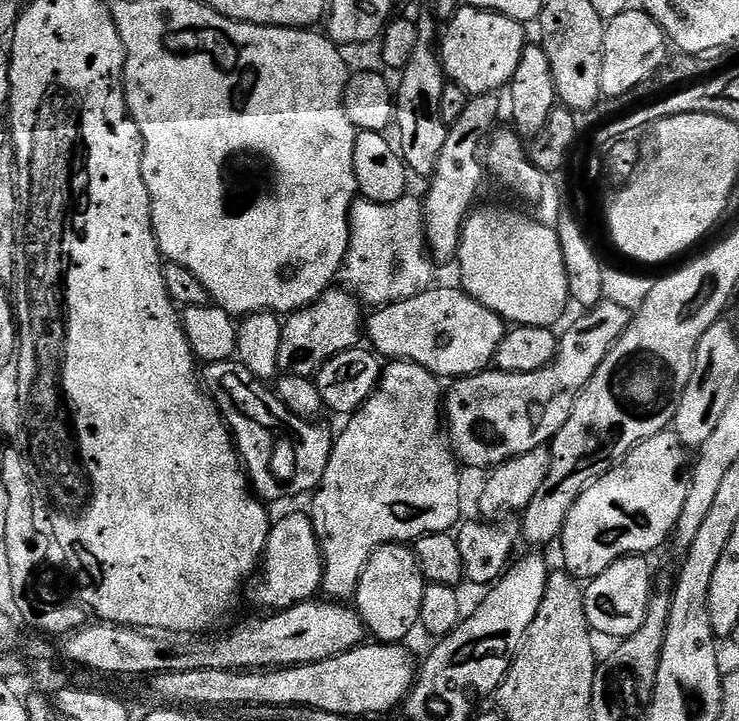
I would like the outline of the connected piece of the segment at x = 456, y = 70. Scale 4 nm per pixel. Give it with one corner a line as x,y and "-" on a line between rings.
460,7
443,25
438,36
438,55
445,77
462,86
469,97
490,96
499,93
499,88
500,91
507,89
514,78
514,70
518,70
518,62
522,62
526,47
524,32
525,25
506,18
500,12

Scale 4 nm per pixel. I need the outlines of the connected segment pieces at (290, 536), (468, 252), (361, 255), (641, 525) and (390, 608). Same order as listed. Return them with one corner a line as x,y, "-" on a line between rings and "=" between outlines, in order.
292,512
273,523
268,532
268,545
262,557
262,571
259,576
255,581
256,600
265,604
268,610
292,608
304,600
313,599
321,591
324,559
320,553
320,543
312,525
311,515
304,513
303,516
300,512
=
492,206
479,208
469,213
460,236
456,266
460,270
461,289
507,323
553,327
570,302
560,236
555,229
547,227
535,217
528,218
520,212
=
405,194
393,204
379,204
357,198
350,210
348,226
348,249
344,265
340,268
338,280
344,291
352,293
361,305
393,304
396,300
405,300
418,295
419,292
425,291
426,286
433,283
432,268
434,269
434,264
426,255
426,241
424,239
424,205
417,197
415,200
412,194
=
675,431
659,432
646,438
641,444
634,445
619,464
612,465
605,476
592,481
591,486
580,493
578,502
570,506
570,514
558,537
558,545
560,544
561,550
564,551
563,567
571,575
587,582
602,574
602,570
606,570
613,562
624,556
644,556
655,548
662,547
663,544
665,547
672,533
676,531
678,514
682,514
682,506
686,506
689,486
686,473
689,468
689,449
676,437
=
383,544
366,562
356,587
354,607
364,619
364,627
377,641
394,644
407,641
412,627
420,623
422,594
426,581
416,562
415,551
403,544

